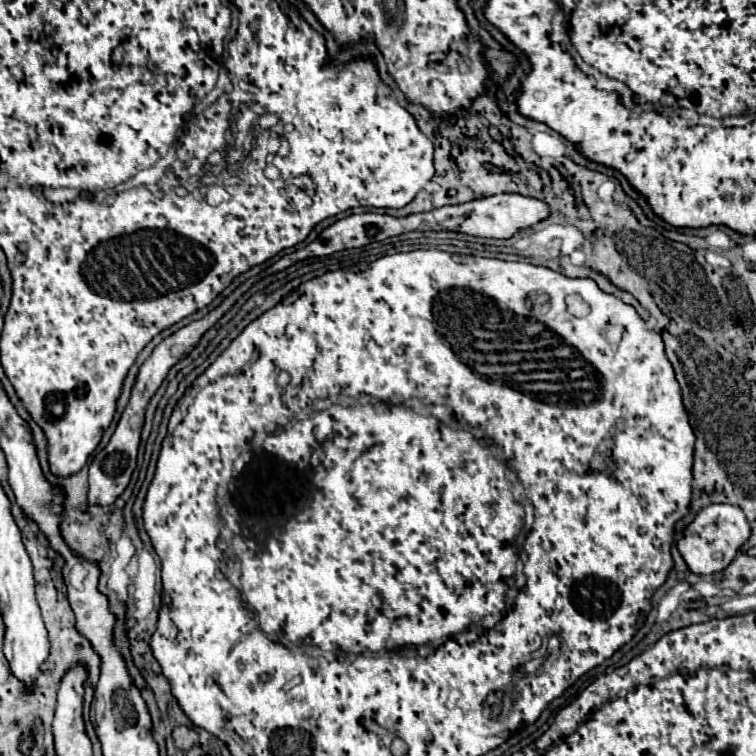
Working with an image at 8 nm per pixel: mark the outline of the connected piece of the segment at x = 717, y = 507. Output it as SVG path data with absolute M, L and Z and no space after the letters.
M714 503L710 507L704 507L694 517L694 521L684 529L684 535L678 541L678 551L692 573L710 575L728 567L728 563L734 559L736 551L748 541L748 537L750 537L750 525L746 521L744 511L736 505Z

